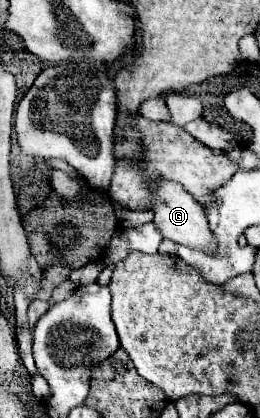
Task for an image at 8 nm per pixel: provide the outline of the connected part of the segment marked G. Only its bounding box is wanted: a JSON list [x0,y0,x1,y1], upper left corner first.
[155,181,217,255]

